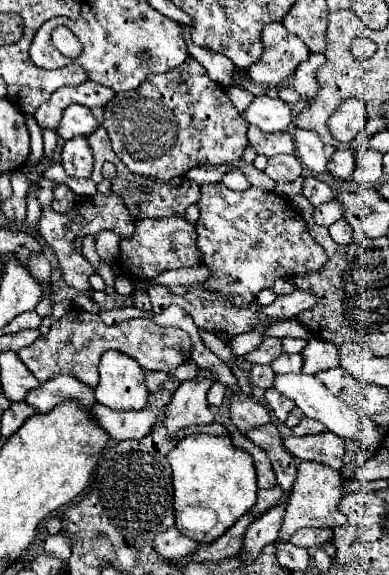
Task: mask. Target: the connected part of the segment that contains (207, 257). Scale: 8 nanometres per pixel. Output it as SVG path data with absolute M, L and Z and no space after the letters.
M206 183L200 191L196 245L202 253L202 263L210 269L204 289L218 293L232 307L254 301L260 291L270 289L280 277L318 273L324 269L324 249L310 235L302 215L278 193L266 193L254 187L232 191L222 183Z

